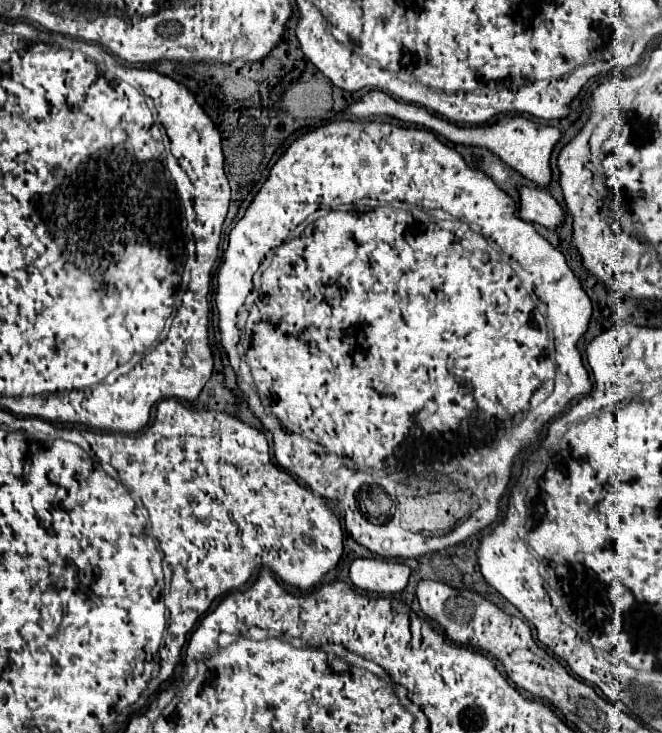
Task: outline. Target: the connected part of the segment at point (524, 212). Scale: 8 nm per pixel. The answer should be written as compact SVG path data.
M518 187L520 195L520 217L524 221L540 223L544 227L558 227L564 219L560 205L552 199L552 195L540 187Z

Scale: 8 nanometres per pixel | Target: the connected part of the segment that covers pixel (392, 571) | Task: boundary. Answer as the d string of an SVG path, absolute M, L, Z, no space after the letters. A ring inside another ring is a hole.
M356 559L350 565L350 583L366 593L398 593L406 587L410 569L382 559Z

